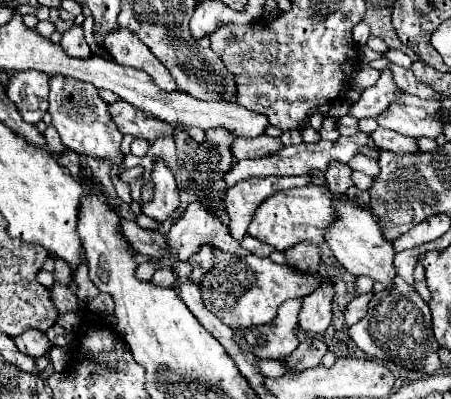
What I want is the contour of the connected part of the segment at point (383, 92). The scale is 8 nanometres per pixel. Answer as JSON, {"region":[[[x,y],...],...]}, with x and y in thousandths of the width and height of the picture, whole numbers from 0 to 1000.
{"region":[[[849,175],[836,211],[805,226],[800,246],[787,261],[778,261],[774,291],[792,296],[792,301],[814,296],[814,291],[836,296],[840,281],[849,281],[849,271],[858,271],[858,261],[867,261],[867,251],[876,251],[876,231],[885,231],[885,221],[876,216],[867,180]]]}

